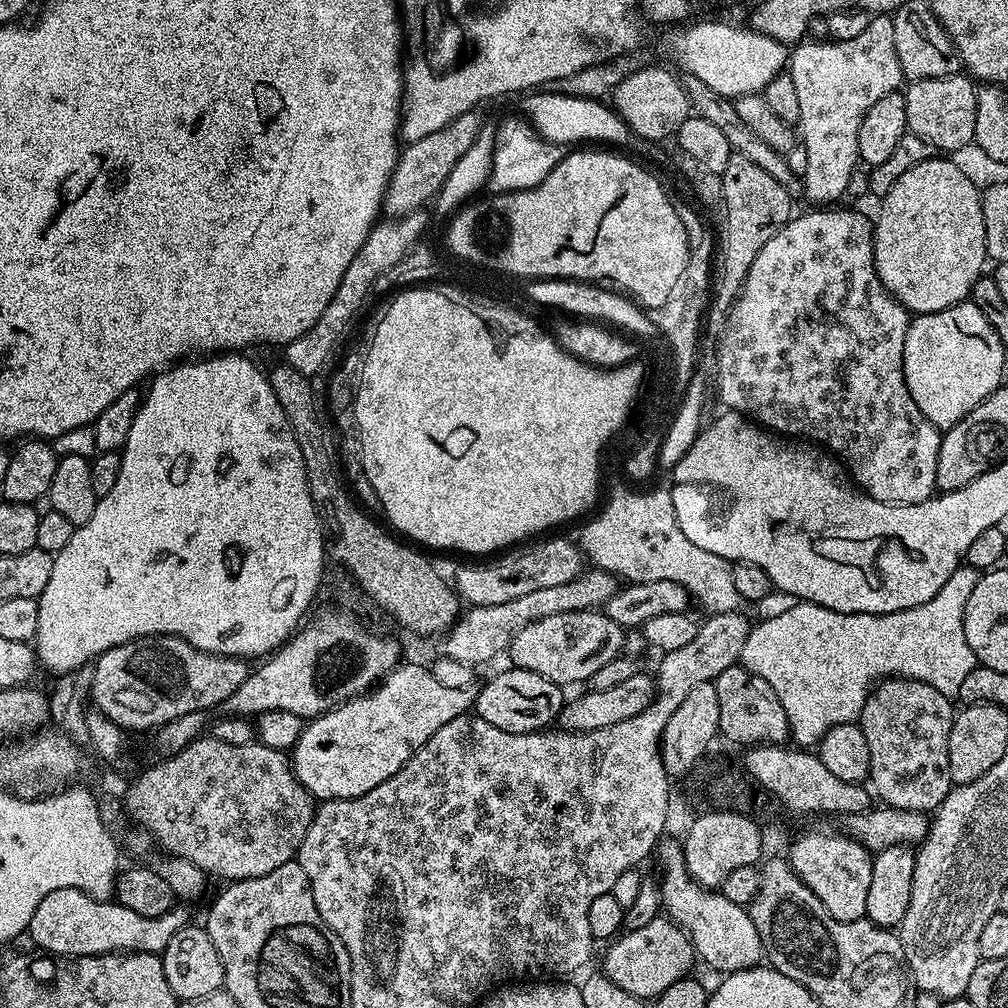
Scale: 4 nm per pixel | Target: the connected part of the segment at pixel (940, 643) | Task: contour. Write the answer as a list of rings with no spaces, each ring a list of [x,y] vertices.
[[[952,591],[934,594],[934,598],[930,598],[930,602],[922,602],[922,606],[877,616],[865,612],[839,612],[811,602],[800,602],[794,606],[786,615],[787,622],[792,623],[792,636],[786,637],[784,644],[774,645],[772,656],[762,657],[758,665],[760,676],[770,682],[774,694],[778,694],[778,702],[782,702],[782,710],[786,710],[791,739],[800,746],[816,746],[834,726],[853,723],[877,679],[876,660],[880,660],[884,674],[921,680],[946,697],[959,697],[966,674],[978,667],[978,661],[964,633],[968,593]]]

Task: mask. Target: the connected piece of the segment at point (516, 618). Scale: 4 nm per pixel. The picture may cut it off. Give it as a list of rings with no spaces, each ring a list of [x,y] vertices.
[[[592,566],[581,572],[578,578],[562,582],[562,586],[546,586],[542,590],[532,591],[531,594],[522,594],[522,598],[514,598],[514,602],[502,602],[498,606],[469,607],[456,623],[443,633],[439,641],[440,648],[444,651],[441,653],[449,660],[479,666],[494,659],[499,652],[503,653],[511,644],[513,636],[535,620],[541,620],[543,616],[550,614],[599,609],[606,602],[610,602],[610,598],[614,598],[617,589],[618,577],[615,573]]]

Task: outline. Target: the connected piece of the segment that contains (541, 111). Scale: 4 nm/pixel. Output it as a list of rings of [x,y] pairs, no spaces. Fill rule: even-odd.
[[[540,90],[529,93],[519,100],[520,111],[533,126],[534,131],[546,141],[559,146],[576,146],[578,142],[594,140],[596,142],[610,142],[613,147],[632,146],[638,142],[628,124],[615,112],[613,107],[603,101],[582,99],[568,96],[554,90]]]

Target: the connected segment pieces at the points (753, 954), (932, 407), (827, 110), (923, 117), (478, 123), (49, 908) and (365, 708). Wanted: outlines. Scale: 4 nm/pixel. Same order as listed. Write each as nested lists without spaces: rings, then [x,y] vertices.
[[[661,839],[658,845],[658,883],[663,911],[688,933],[696,948],[697,957],[701,961],[705,960],[710,967],[717,968],[720,974],[757,967],[765,959],[766,953],[747,907],[730,902],[730,898],[726,898],[723,891],[709,890],[701,886],[686,870],[681,841],[668,839]]]
[[[973,302],[955,304],[946,310],[938,310],[937,312],[913,315],[906,330],[906,342],[904,343],[904,377],[906,378],[906,386],[910,390],[910,398],[914,398],[918,410],[922,410],[922,414],[926,414],[926,418],[930,418],[934,427],[941,430],[954,427],[963,416],[970,414],[970,410],[974,410],[974,406],[983,402],[995,388],[1001,387],[1003,380],[1000,379],[1004,376],[1004,350],[1006,350],[1006,344],[1000,340],[998,333],[995,332],[995,326],[987,320],[986,314]]]
[[[876,14],[871,17],[872,20],[857,36],[852,36],[849,40],[836,40],[833,44],[808,44],[809,42],[800,42],[791,49],[790,52],[790,75],[794,78],[794,87],[798,89],[798,102],[802,105],[802,114],[798,125],[799,139],[806,146],[806,174],[802,177],[804,182],[804,196],[812,199],[816,206],[828,206],[836,200],[840,195],[844,196],[848,191],[848,183],[851,174],[858,168],[860,155],[858,154],[858,126],[862,126],[862,118],[866,118],[866,110],[870,110],[870,106],[874,106],[874,102],[878,102],[878,98],[886,98],[886,94],[897,91],[901,87],[904,75],[902,74],[902,66],[898,66],[898,54],[894,50],[894,26],[892,25],[892,17],[888,14]]]
[[[957,74],[946,78],[914,80],[904,92],[908,131],[930,142],[944,154],[956,154],[959,148],[974,141],[977,85],[967,75]]]
[[[476,110],[458,114],[458,118],[442,126],[442,130],[434,130],[434,134],[426,134],[426,138],[411,141],[401,151],[400,159],[396,162],[396,168],[392,171],[392,177],[384,195],[383,211],[389,217],[405,216],[408,212],[423,209],[424,203],[428,204],[436,196],[446,182],[447,175],[478,138],[479,131],[482,130],[486,121],[485,117],[480,117],[479,114],[480,112]]]
[[[63,888],[54,890],[54,894],[46,894],[42,902],[38,902],[38,910],[34,910],[34,918],[30,918],[26,929],[27,935],[32,935],[32,940],[40,948],[53,952],[59,958],[74,956],[104,956],[107,952],[155,952],[163,953],[165,946],[174,938],[179,928],[189,923],[188,916],[177,906],[171,912],[162,914],[158,918],[142,918],[142,914],[134,914],[119,902],[95,900],[77,888]]]
[[[401,663],[375,685],[374,690],[365,692],[363,696],[355,696],[334,710],[309,719],[298,742],[290,749],[292,770],[300,779],[300,785],[317,801],[358,798],[398,774],[408,759],[436,731],[442,730],[446,722],[465,715],[475,705],[477,691],[475,683],[464,688],[442,686],[442,682],[438,682],[438,678],[434,678],[432,671],[425,665],[423,668],[420,664]]]

